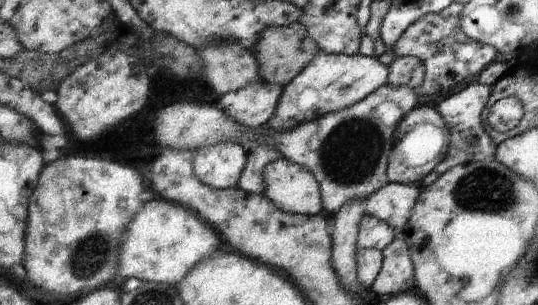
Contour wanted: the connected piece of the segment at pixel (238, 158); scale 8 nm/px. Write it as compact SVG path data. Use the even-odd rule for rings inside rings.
M232 141L206 145L193 152L193 170L200 183L222 190L236 187L247 162L247 152Z

